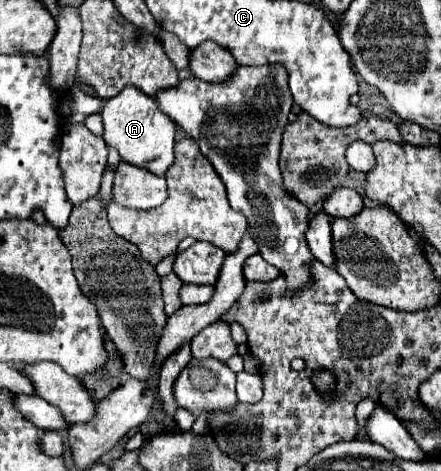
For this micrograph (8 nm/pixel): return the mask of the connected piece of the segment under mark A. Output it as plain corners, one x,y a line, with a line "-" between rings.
128,86
118,96
104,102
100,114
104,118
104,140
120,152
124,162
146,168
156,176
164,176
168,172
174,162
176,124
168,114
158,110
154,98
140,92
136,86

